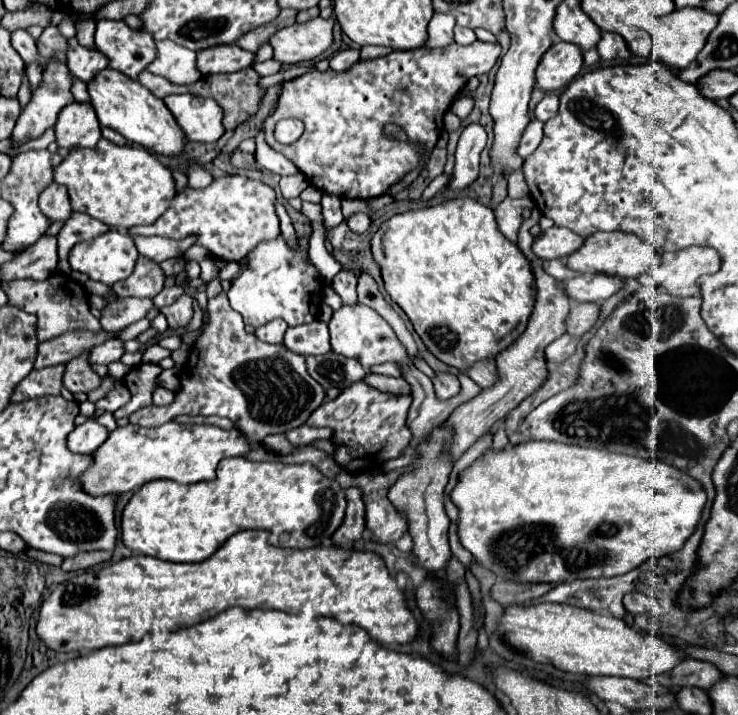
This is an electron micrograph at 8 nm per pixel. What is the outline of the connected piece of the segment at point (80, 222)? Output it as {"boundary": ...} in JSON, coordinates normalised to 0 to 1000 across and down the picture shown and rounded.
{"boundary":[[[98,298],[95,306],[89,309],[89,315],[84,317],[84,323],[79,326],[79,359],[81,359],[81,365],[79,365],[76,382],[84,382],[84,385],[98,382],[98,376],[92,371],[92,354],[103,340],[130,334],[146,323],[149,323],[149,317],[141,315],[138,309],[125,306],[117,298]]]}

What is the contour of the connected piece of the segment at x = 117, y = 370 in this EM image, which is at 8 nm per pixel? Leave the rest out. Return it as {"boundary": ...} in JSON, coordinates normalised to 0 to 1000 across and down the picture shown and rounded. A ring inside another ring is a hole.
{"boundary":[[[163,505],[152,506],[145,513],[146,522],[159,533],[165,533],[165,529],[178,517],[178,513],[169,512]]]}

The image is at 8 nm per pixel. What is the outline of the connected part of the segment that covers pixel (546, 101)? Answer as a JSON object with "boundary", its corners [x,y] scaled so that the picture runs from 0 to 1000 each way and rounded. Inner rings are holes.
{"boundary":[[[740,133],[729,147],[726,147],[726,166],[740,172],[743,166],[753,164],[756,158],[756,150],[759,150],[759,141],[753,133]]]}

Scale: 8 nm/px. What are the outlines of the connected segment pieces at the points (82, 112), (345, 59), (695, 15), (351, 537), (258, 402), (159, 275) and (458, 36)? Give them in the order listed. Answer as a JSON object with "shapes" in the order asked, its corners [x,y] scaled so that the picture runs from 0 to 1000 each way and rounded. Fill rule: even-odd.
{"shapes":[[[[95,144],[81,155],[73,175],[76,200],[87,208],[119,206],[127,208],[136,197],[136,172],[122,144]]],[[[469,69],[469,71],[461,71],[461,74],[455,74],[450,83],[447,83],[447,97],[450,99],[472,99],[480,88],[485,88],[485,71],[480,71],[480,69]]],[[[932,10],[913,18],[905,18],[900,24],[889,24],[875,32],[875,43],[886,55],[886,77],[911,97],[930,97],[951,71],[959,46],[970,38],[973,24],[965,18],[954,18],[949,10]]],[[[485,681],[469,684],[469,701],[472,701],[472,712],[466,731],[450,748],[450,757],[463,765],[474,765],[482,754],[491,751],[491,743],[496,740],[496,706],[491,687]]],[[[301,407],[290,418],[282,418],[282,435],[285,435],[285,452],[260,480],[255,508],[244,524],[244,544],[238,547],[238,561],[228,569],[211,569],[211,566],[195,569],[176,580],[176,592],[184,592],[190,597],[214,597],[233,589],[241,580],[266,582],[268,578],[274,582],[309,583],[320,600],[325,600],[339,617],[347,620],[355,620],[355,614],[363,608],[388,606],[412,594],[417,583],[425,578],[425,572],[439,564],[442,555],[436,538],[417,524],[415,502],[388,488],[388,483],[355,480],[347,474],[347,469],[333,466],[328,443],[309,424],[306,407]]],[[[190,357],[182,373],[182,385],[160,393],[152,404],[160,415],[203,415],[209,418],[222,401],[222,379],[206,362]]],[[[615,38],[615,57],[621,63],[634,63],[637,57],[642,57],[645,49],[640,41],[631,41],[631,38]]]]}

